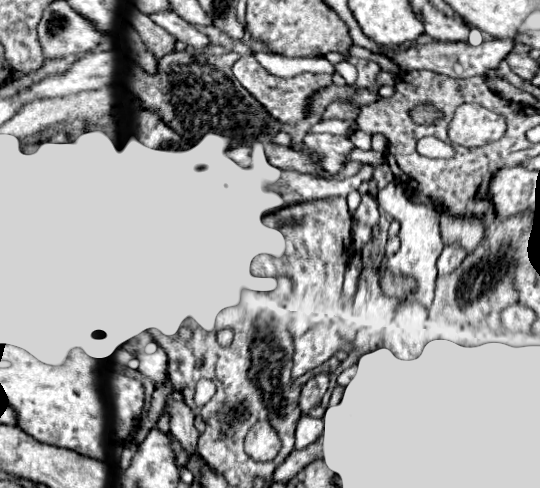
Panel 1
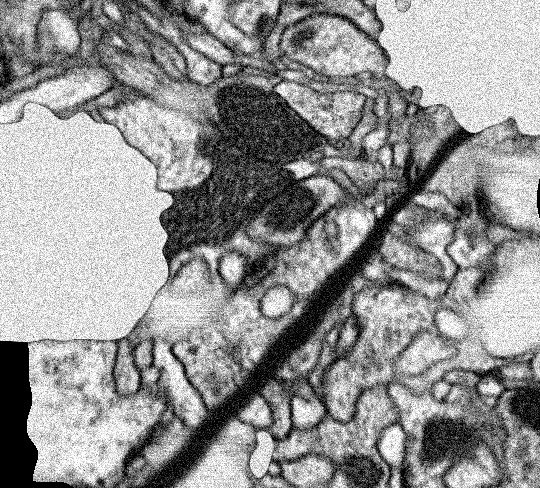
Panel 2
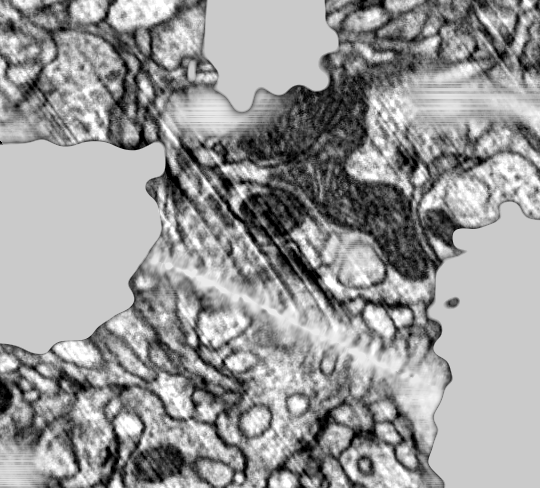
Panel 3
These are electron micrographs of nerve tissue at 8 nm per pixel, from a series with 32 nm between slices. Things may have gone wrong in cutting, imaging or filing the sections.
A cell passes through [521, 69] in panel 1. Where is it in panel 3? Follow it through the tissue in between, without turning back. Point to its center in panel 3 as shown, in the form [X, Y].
[18, 47]

